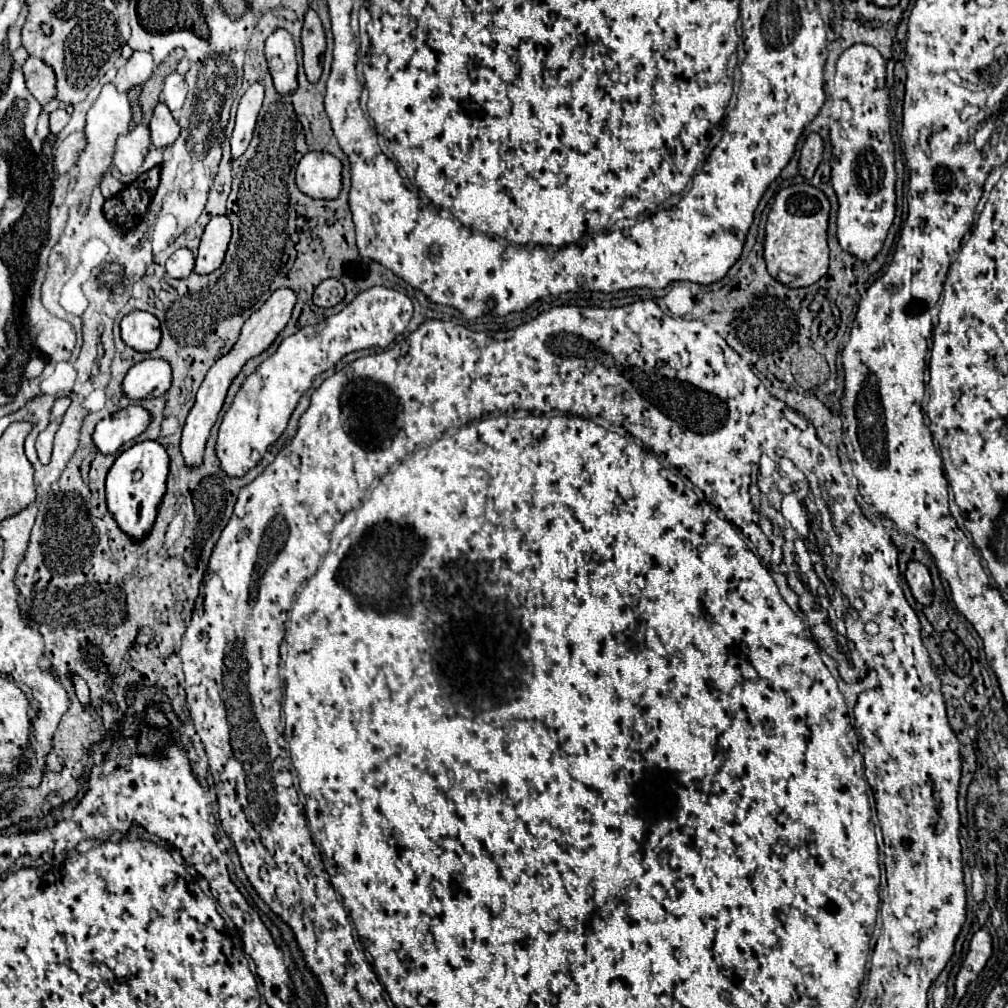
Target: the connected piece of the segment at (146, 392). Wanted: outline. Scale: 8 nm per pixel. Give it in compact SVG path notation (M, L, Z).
M150 358L134 364L124 378L124 394L130 398L164 396L172 384L172 366L168 360Z

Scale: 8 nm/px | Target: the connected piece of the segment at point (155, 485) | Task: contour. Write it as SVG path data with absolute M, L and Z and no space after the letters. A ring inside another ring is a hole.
M144 440L134 444L132 448L124 450L116 462L112 464L108 478L106 478L106 502L108 510L118 522L120 530L130 536L132 542L142 542L150 532L158 516L160 502L166 492L166 476L168 476L168 454L166 448L158 442ZM140 468L142 478L134 480L132 472Z

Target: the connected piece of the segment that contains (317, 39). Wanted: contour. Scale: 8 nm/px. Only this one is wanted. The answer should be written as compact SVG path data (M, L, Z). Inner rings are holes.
M314 10L306 12L302 28L302 48L304 48L304 70L310 82L316 82L322 74L320 58L326 50L326 34L322 22Z

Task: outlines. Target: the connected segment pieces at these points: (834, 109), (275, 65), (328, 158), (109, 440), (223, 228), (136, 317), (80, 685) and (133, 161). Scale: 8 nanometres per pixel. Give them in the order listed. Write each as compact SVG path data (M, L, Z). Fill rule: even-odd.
M856 44L844 50L836 64L834 88L830 92L830 142L832 142L832 186L838 196L838 242L840 246L860 260L872 260L894 222L896 196L894 196L894 144L890 136L888 90L886 90L886 62L874 46Z
M276 30L266 42L266 60L278 94L292 94L298 88L296 80L296 48L286 30Z
M308 152L298 164L298 188L310 198L334 200L342 190L342 162L328 152Z
M126 406L110 418L100 420L92 434L92 440L102 454L114 454L124 442L138 438L148 428L150 420L152 414L144 406Z
M214 216L202 234L194 272L210 274L212 270L216 270L224 260L230 236L232 236L230 218L228 216Z
M140 310L124 316L120 332L124 342L138 352L152 352L158 348L162 340L158 318L150 312L140 312Z
M74 676L74 688L76 688L76 696L78 696L80 704L82 704L84 708L88 708L88 704L90 704L90 690L88 690L86 682L84 682L82 678Z
M138 124L126 136L118 138L116 154L114 154L112 164L122 174L134 174L142 166L150 146L152 146L152 142L150 142L150 128L146 124Z

